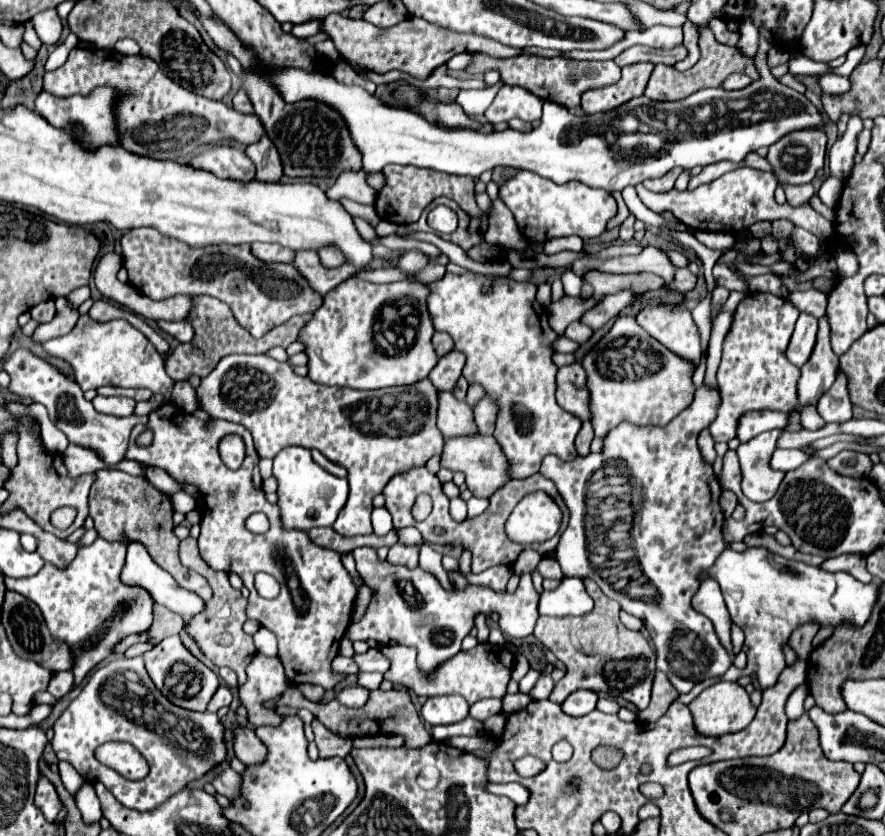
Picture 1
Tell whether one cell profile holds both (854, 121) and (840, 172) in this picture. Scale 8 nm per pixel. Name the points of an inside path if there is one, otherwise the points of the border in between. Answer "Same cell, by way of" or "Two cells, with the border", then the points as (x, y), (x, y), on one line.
Same cell, by way of (837, 164)

